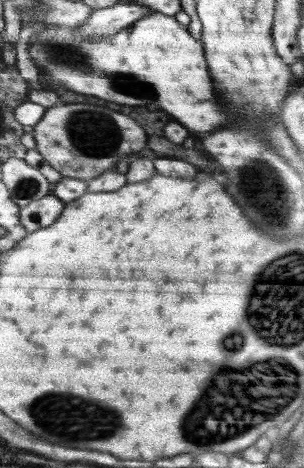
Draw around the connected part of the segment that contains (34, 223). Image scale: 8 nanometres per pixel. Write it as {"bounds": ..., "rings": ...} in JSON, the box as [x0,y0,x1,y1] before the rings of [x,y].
{"bounds":[22,193,65,233],"rings":[[[55,193],[22,208],[22,221],[29,233],[51,227],[65,211],[65,202]]]}

